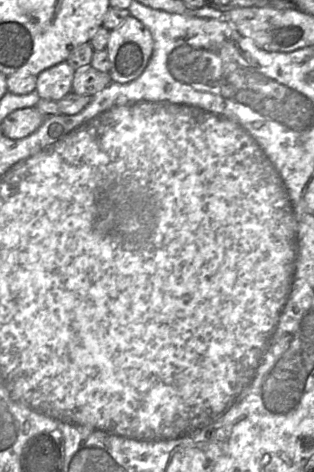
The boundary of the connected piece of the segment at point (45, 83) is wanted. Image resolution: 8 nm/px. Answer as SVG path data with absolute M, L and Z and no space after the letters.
M61 62L37 75L35 91L40 99L59 101L71 92L75 71L66 62Z

